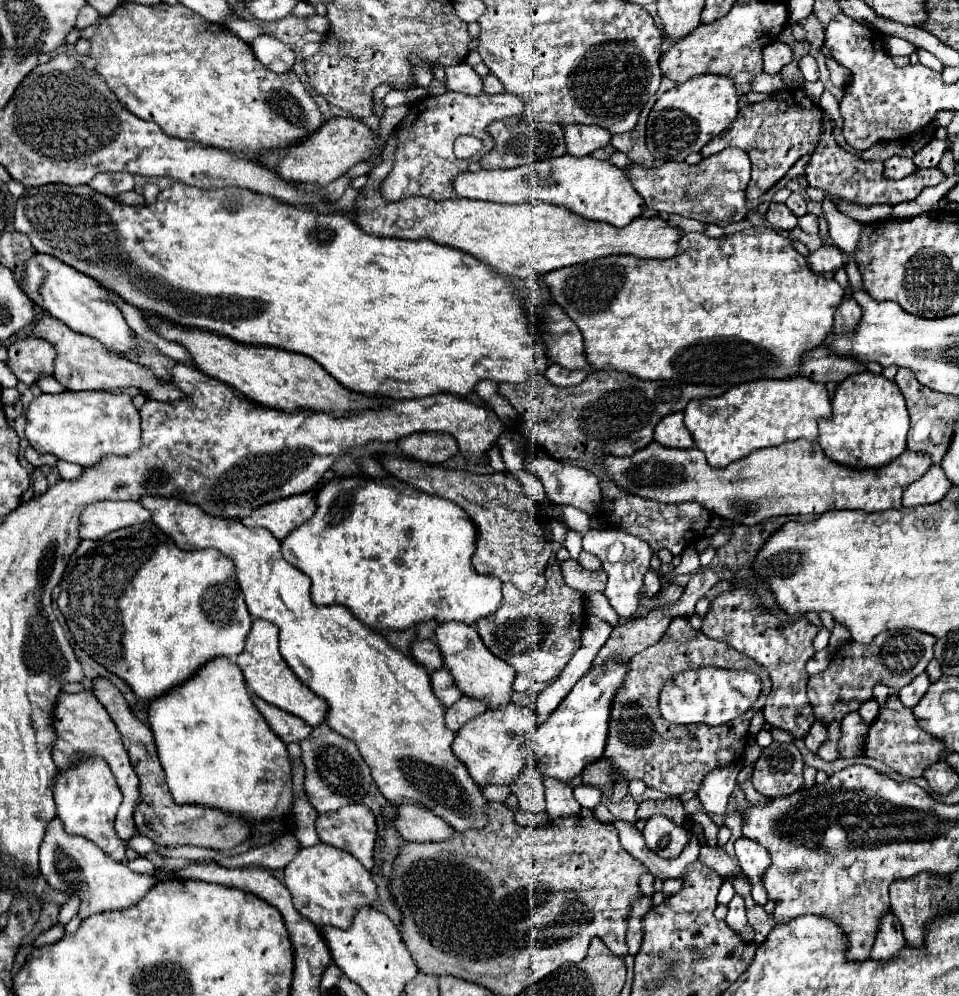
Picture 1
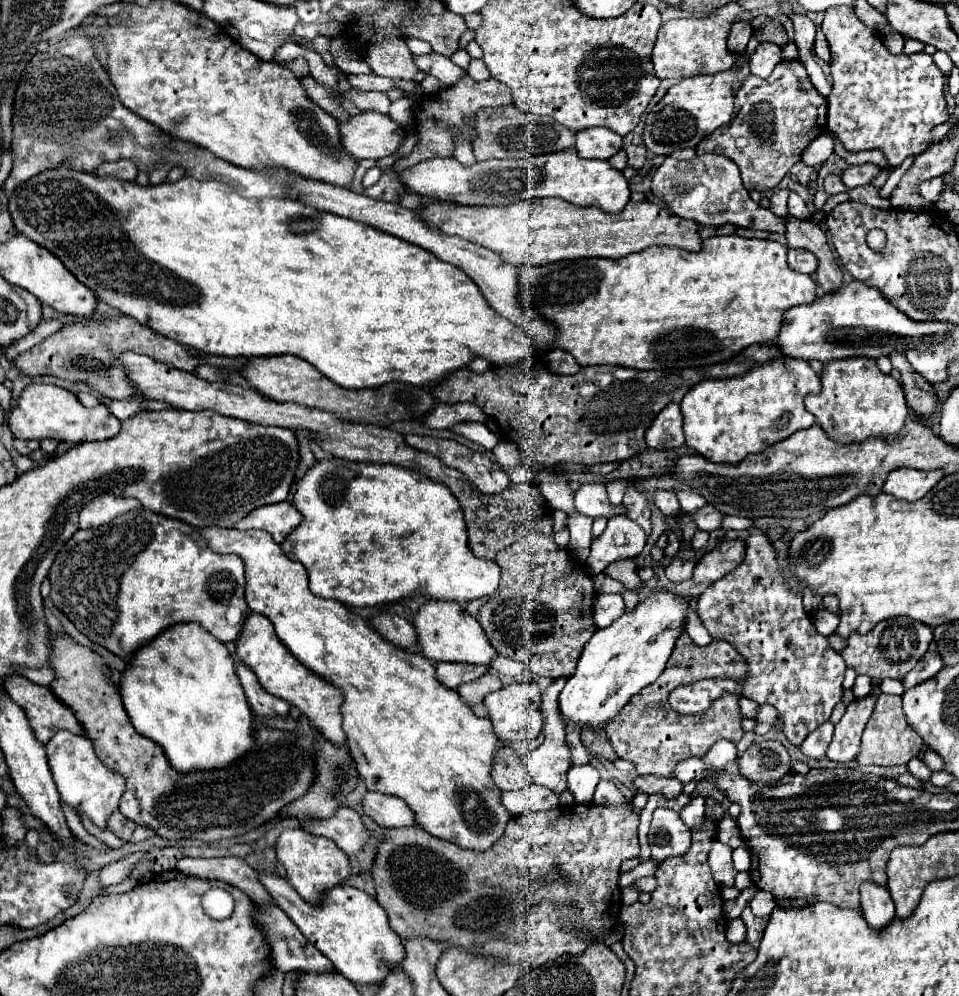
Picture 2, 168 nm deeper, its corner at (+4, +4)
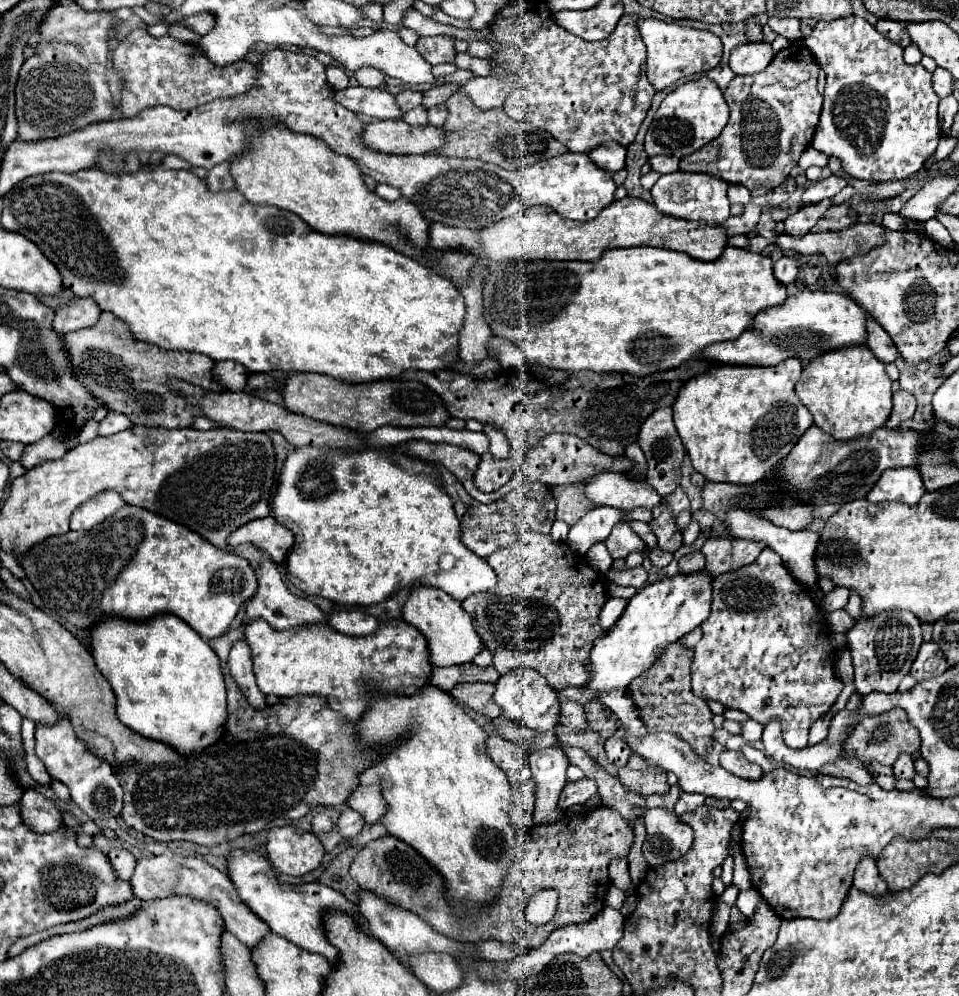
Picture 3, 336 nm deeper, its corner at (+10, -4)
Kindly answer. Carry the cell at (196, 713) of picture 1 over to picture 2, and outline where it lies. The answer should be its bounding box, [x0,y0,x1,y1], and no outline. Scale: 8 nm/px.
[119,624,255,776]

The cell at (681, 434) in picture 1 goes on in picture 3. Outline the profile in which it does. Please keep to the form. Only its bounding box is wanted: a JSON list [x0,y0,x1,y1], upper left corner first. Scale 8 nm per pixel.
[637,408,685,496]

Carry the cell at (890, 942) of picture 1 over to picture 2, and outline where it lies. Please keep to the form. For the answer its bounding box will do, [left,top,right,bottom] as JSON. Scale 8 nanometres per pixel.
[861,882,895,932]

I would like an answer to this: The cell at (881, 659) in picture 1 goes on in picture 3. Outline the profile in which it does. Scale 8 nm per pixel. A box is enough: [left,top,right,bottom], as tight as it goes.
[849,612,923,694]

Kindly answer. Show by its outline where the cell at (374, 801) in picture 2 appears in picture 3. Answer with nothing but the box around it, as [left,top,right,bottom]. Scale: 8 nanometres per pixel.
[349,784,387,824]

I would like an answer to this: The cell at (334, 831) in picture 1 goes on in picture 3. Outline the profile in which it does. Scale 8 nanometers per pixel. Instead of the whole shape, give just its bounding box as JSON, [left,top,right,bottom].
[337,808,365,838]

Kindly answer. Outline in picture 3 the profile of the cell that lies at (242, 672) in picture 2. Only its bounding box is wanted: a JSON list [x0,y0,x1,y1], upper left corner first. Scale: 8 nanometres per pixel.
[229,640,267,708]

